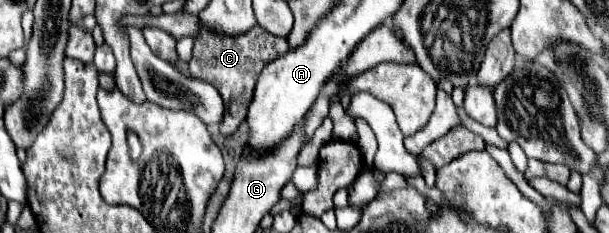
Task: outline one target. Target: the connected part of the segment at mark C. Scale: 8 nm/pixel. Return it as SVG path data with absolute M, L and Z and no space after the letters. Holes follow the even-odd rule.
M253 27L247 33L241 33L237 37L223 35L211 29L203 29L199 37L195 39L193 47L193 59L189 63L191 77L207 79L219 93L223 93L223 101L227 107L227 113L221 123L221 133L231 135L247 115L247 105L251 101L251 89L255 87L255 79L259 77L259 71L273 59L287 53L287 39L271 35L263 31L261 27ZM253 31L253 37L251 37Z

